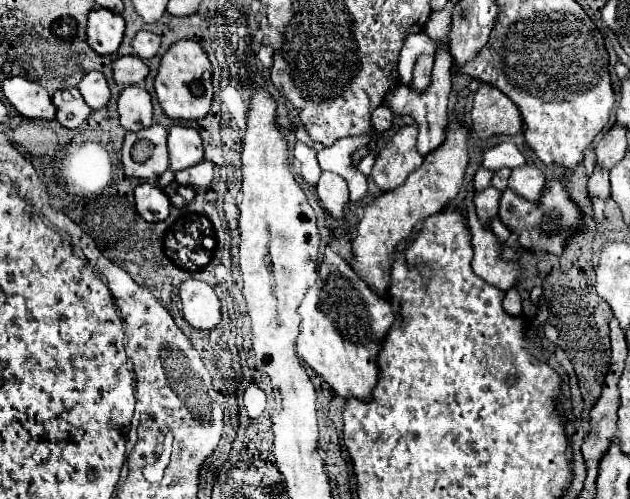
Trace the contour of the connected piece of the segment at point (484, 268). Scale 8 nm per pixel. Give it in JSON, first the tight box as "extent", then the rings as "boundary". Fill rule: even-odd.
{"extent":[465,184,521,290],"boundary":[[[473,184],[469,186],[467,198],[465,198],[465,206],[467,206],[467,224],[469,230],[473,234],[471,238],[471,246],[473,246],[473,260],[471,260],[471,268],[473,272],[485,280],[487,284],[499,288],[499,290],[509,290],[515,282],[515,278],[521,272],[521,266],[515,262],[503,262],[499,258],[499,250],[501,250],[501,242],[495,238],[493,232],[485,230],[481,224],[477,224],[477,216],[475,216],[475,206],[473,206]]]}

